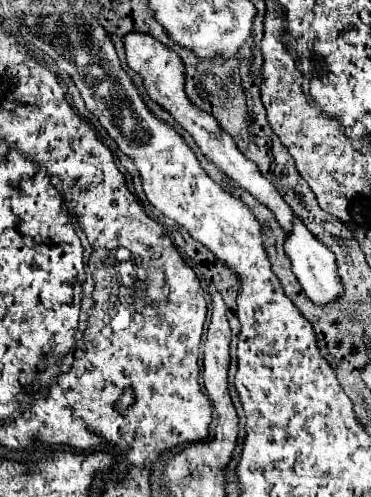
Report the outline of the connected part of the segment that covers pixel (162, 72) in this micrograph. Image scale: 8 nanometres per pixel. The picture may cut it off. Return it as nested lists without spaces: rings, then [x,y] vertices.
[[[131,32],[131,34],[125,34],[121,40],[123,40],[125,54],[127,54],[127,64],[129,64],[129,68],[131,68],[133,72],[137,72],[137,74],[143,78],[143,84],[145,84],[145,90],[147,90],[149,98],[151,98],[153,102],[161,104],[161,106],[193,136],[195,144],[199,146],[199,150],[203,152],[203,156],[205,156],[211,164],[215,164],[215,166],[217,166],[227,178],[231,178],[239,188],[247,190],[255,200],[259,200],[263,206],[267,206],[267,208],[275,214],[279,226],[289,234],[289,232],[291,232],[291,222],[293,222],[293,218],[295,218],[295,212],[293,212],[291,206],[281,198],[281,194],[277,192],[277,188],[275,188],[267,178],[263,178],[263,176],[259,174],[257,166],[255,166],[253,162],[249,162],[249,160],[237,150],[233,138],[217,126],[215,118],[211,118],[209,114],[201,112],[197,106],[193,106],[193,104],[189,102],[189,98],[185,96],[185,90],[183,90],[183,82],[185,82],[185,80],[183,80],[183,74],[185,74],[185,68],[183,68],[181,58],[179,58],[175,52],[167,50],[161,42],[157,42],[157,40],[155,40],[153,36],[149,36],[149,34]]]

